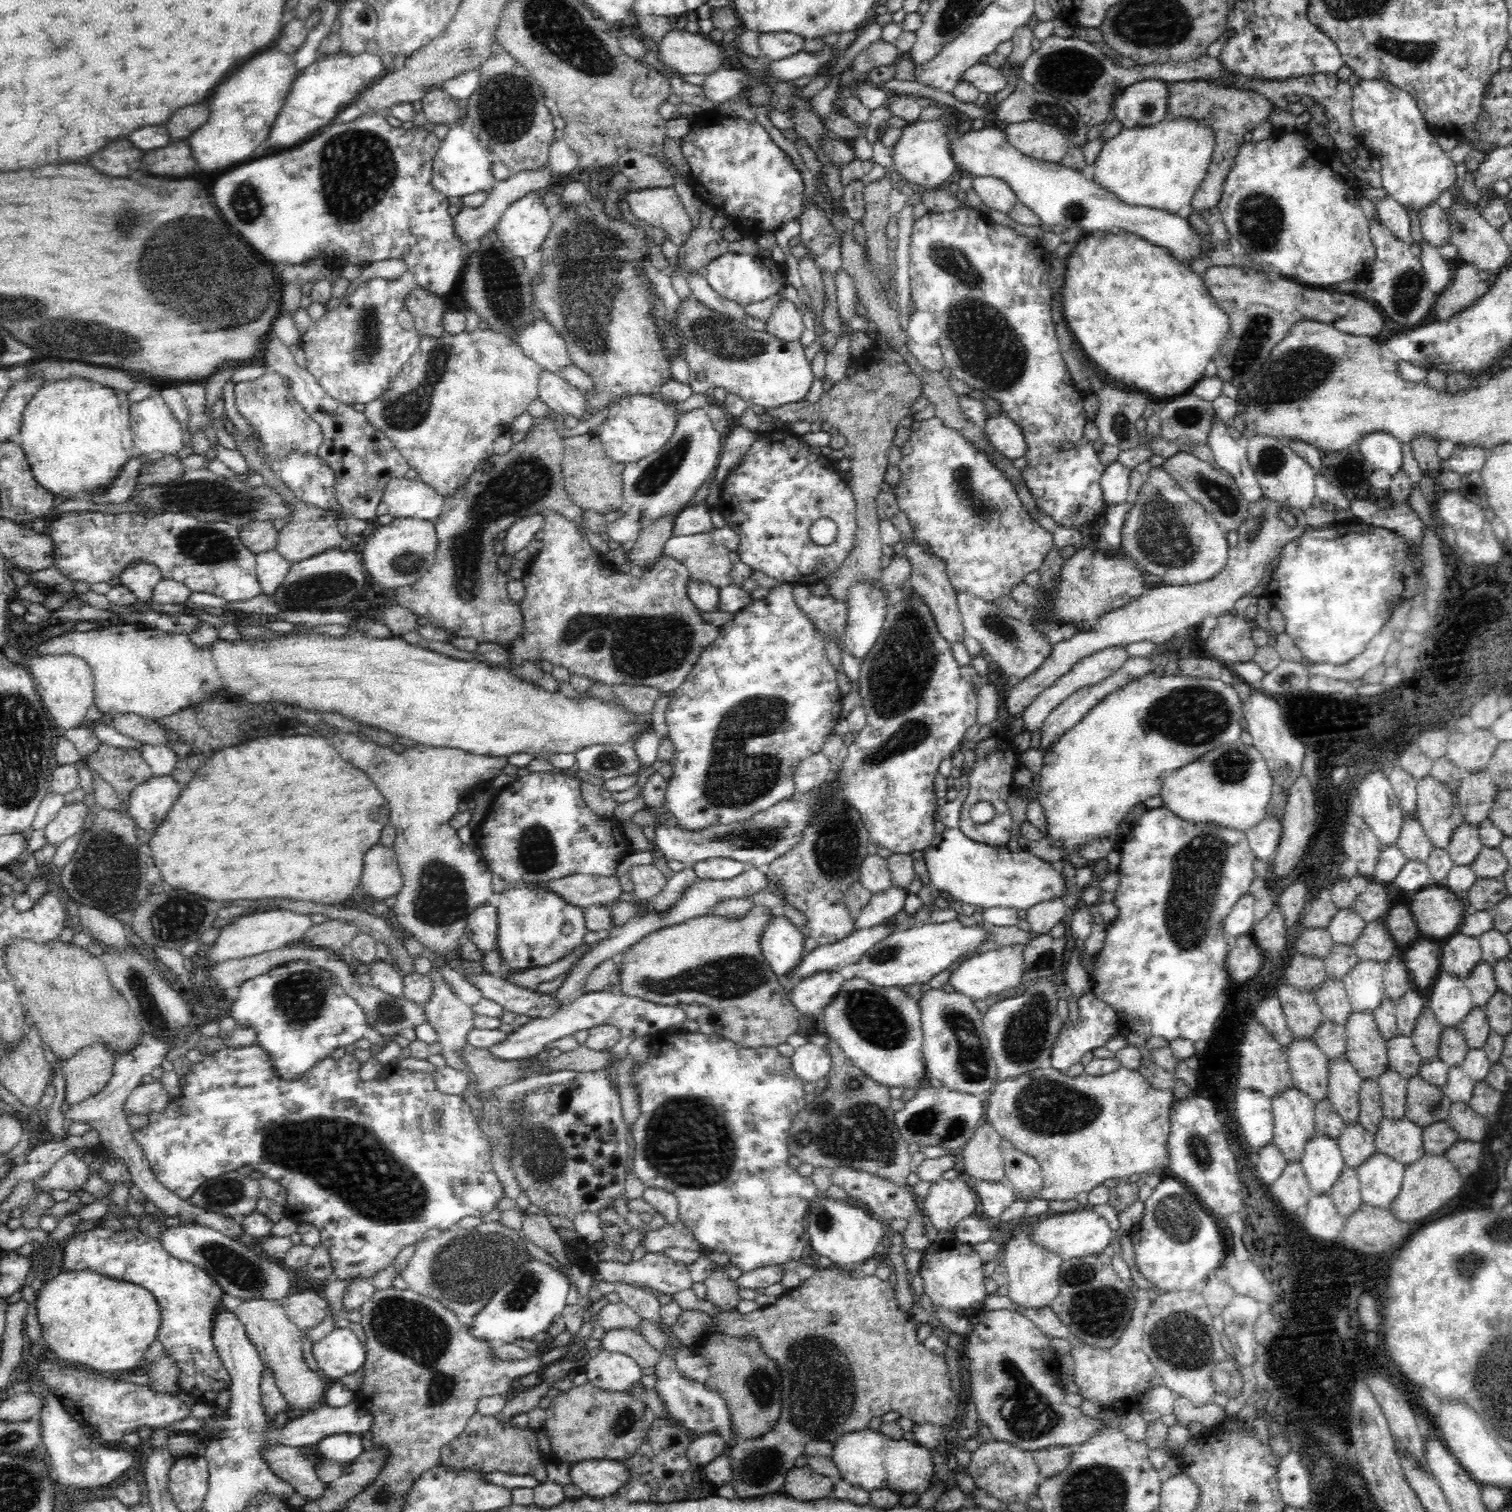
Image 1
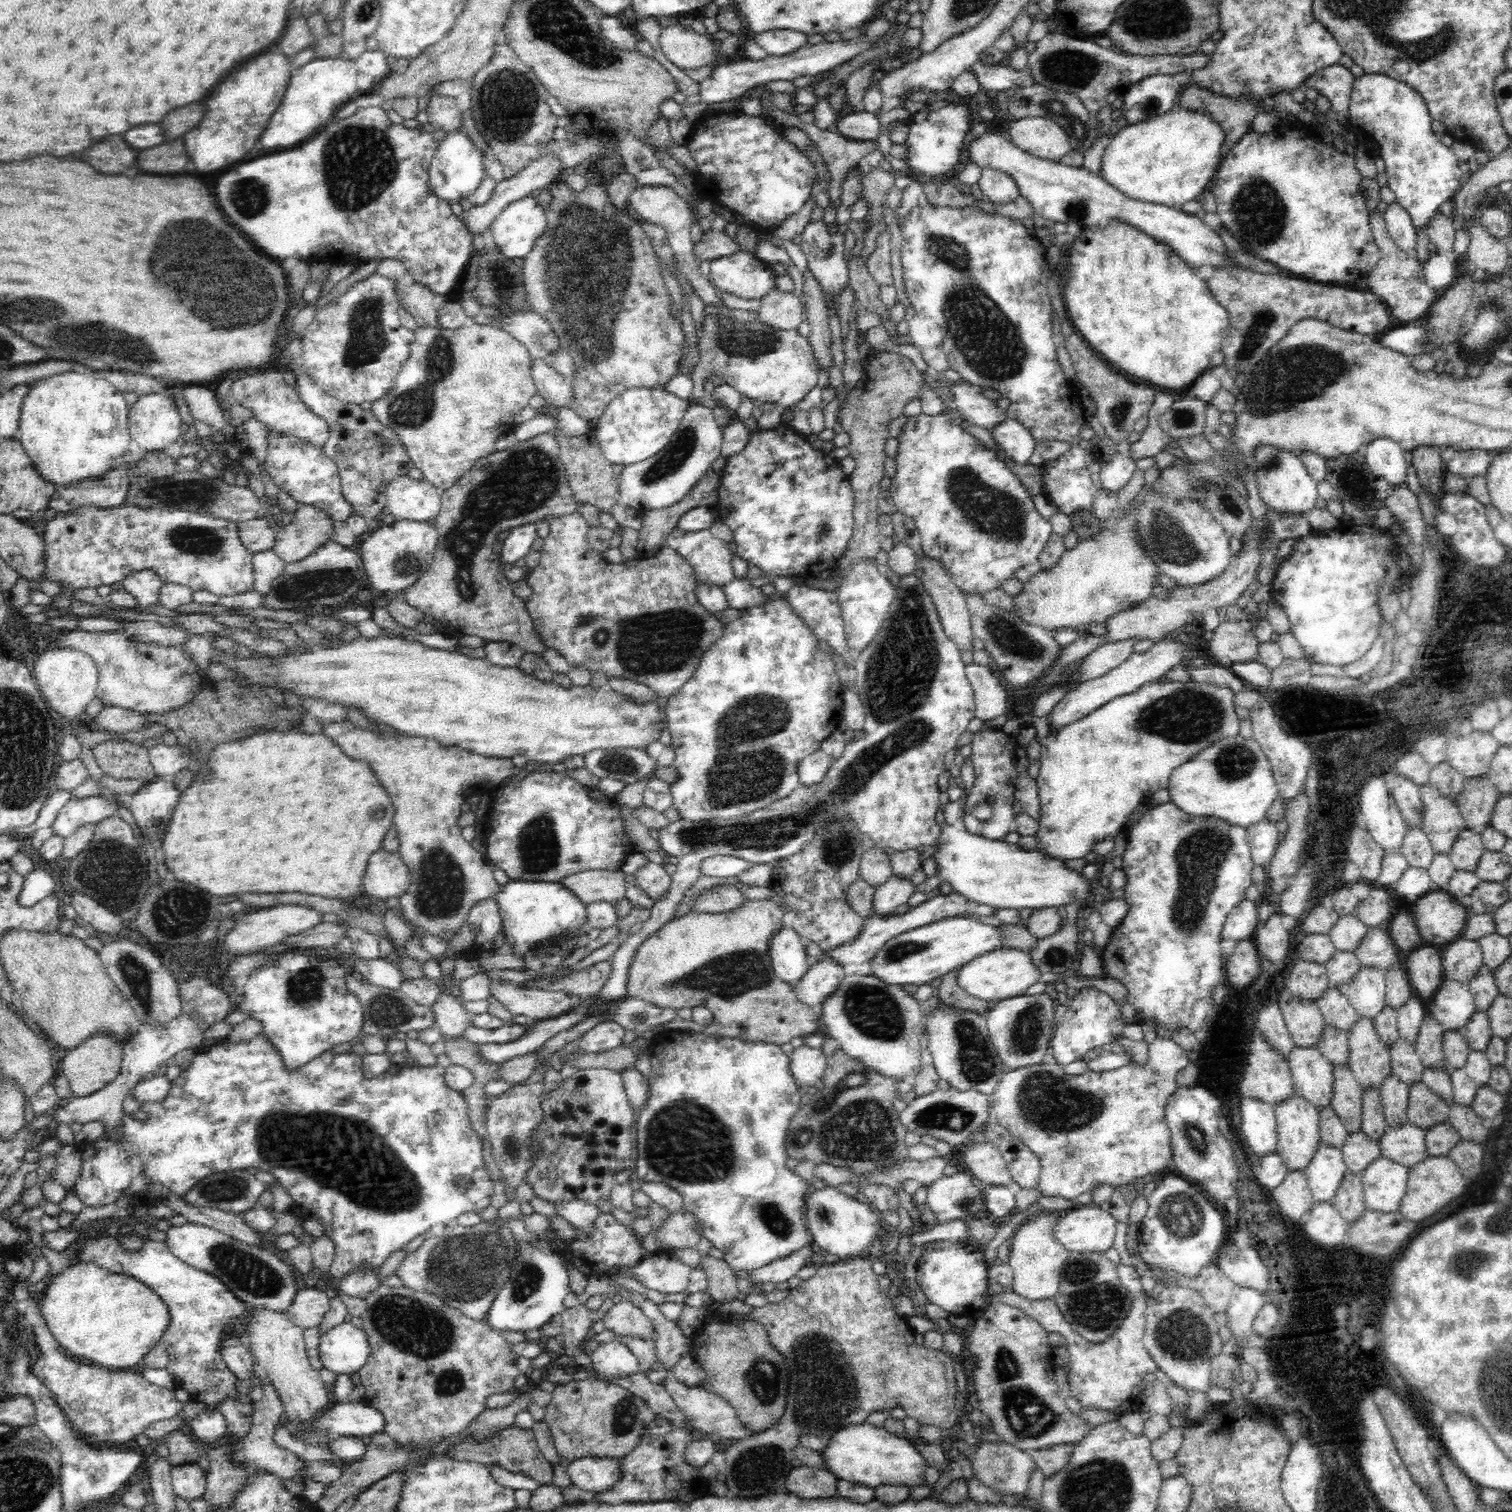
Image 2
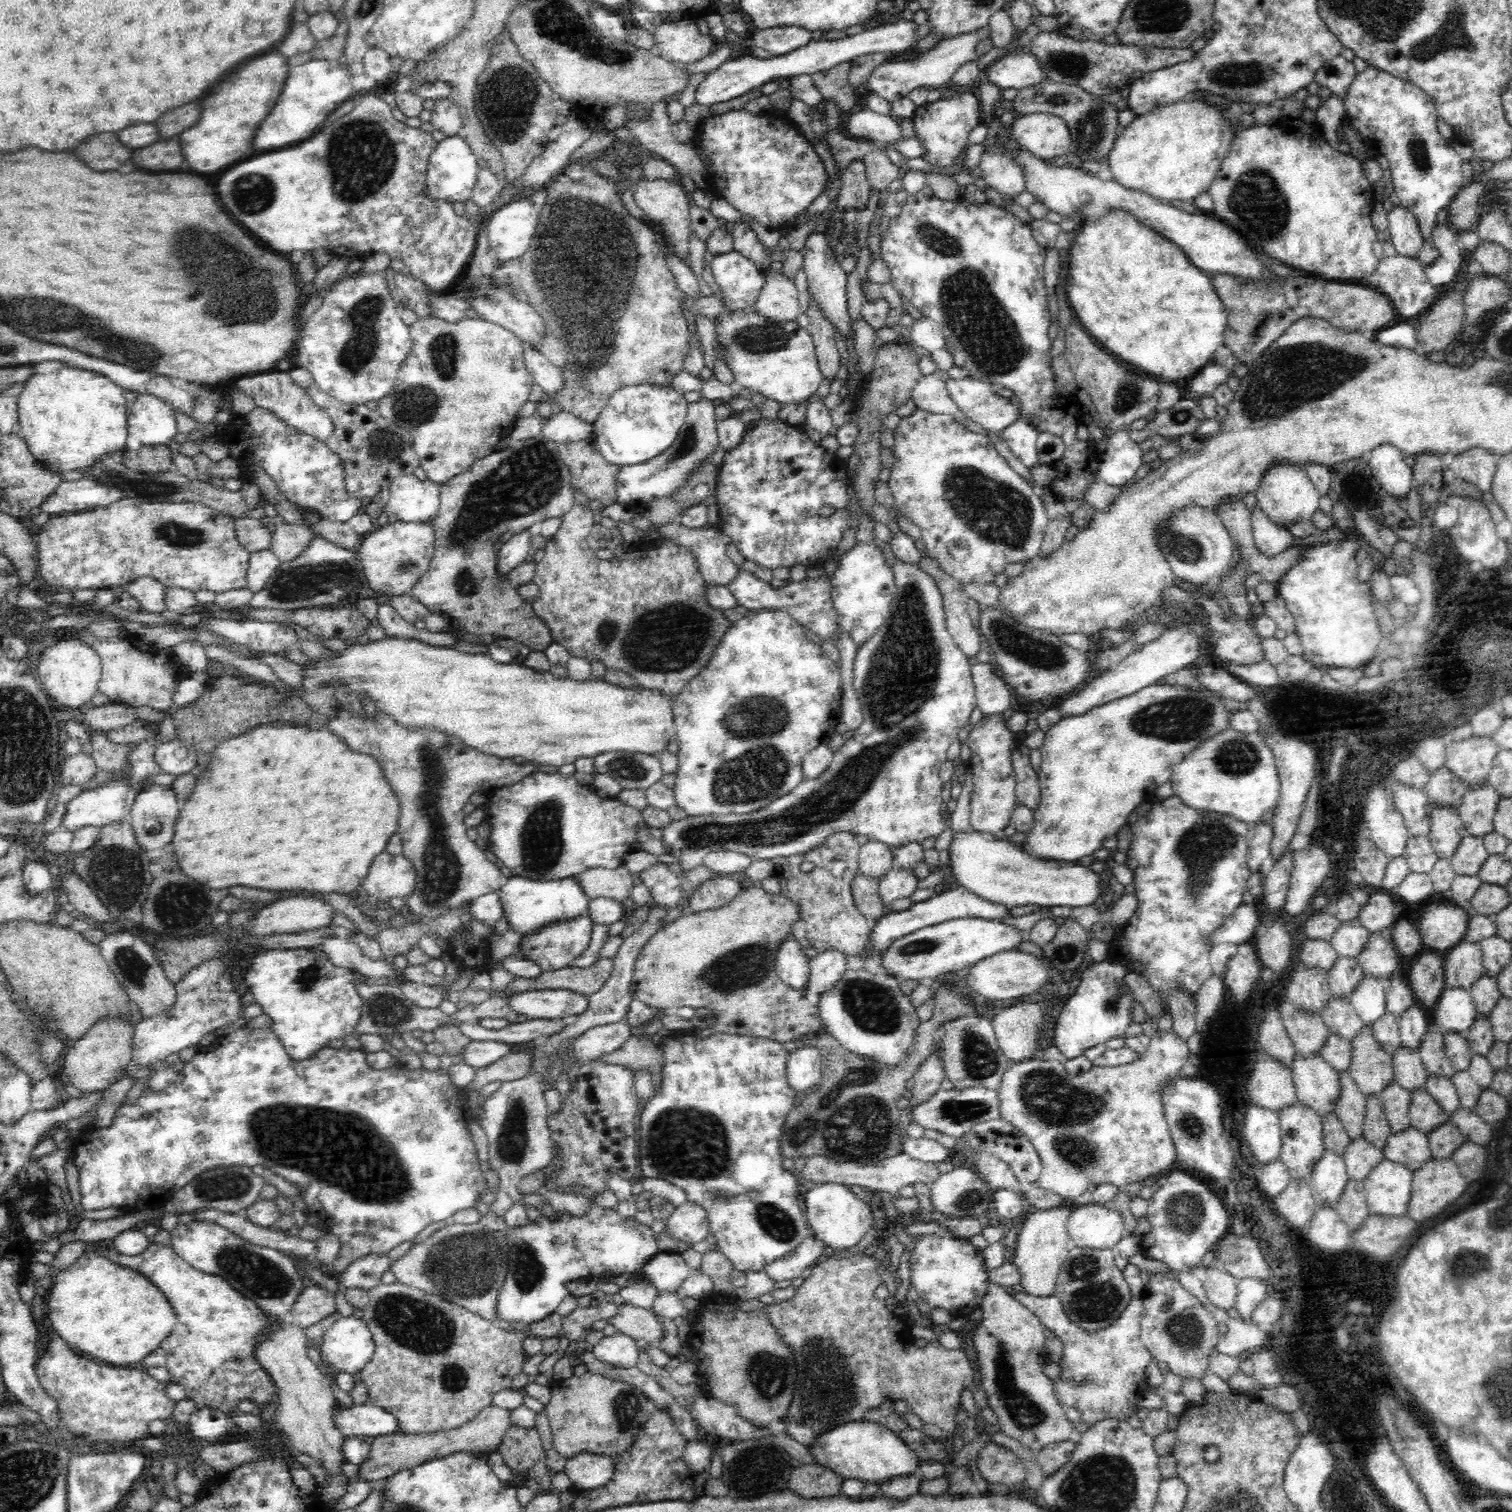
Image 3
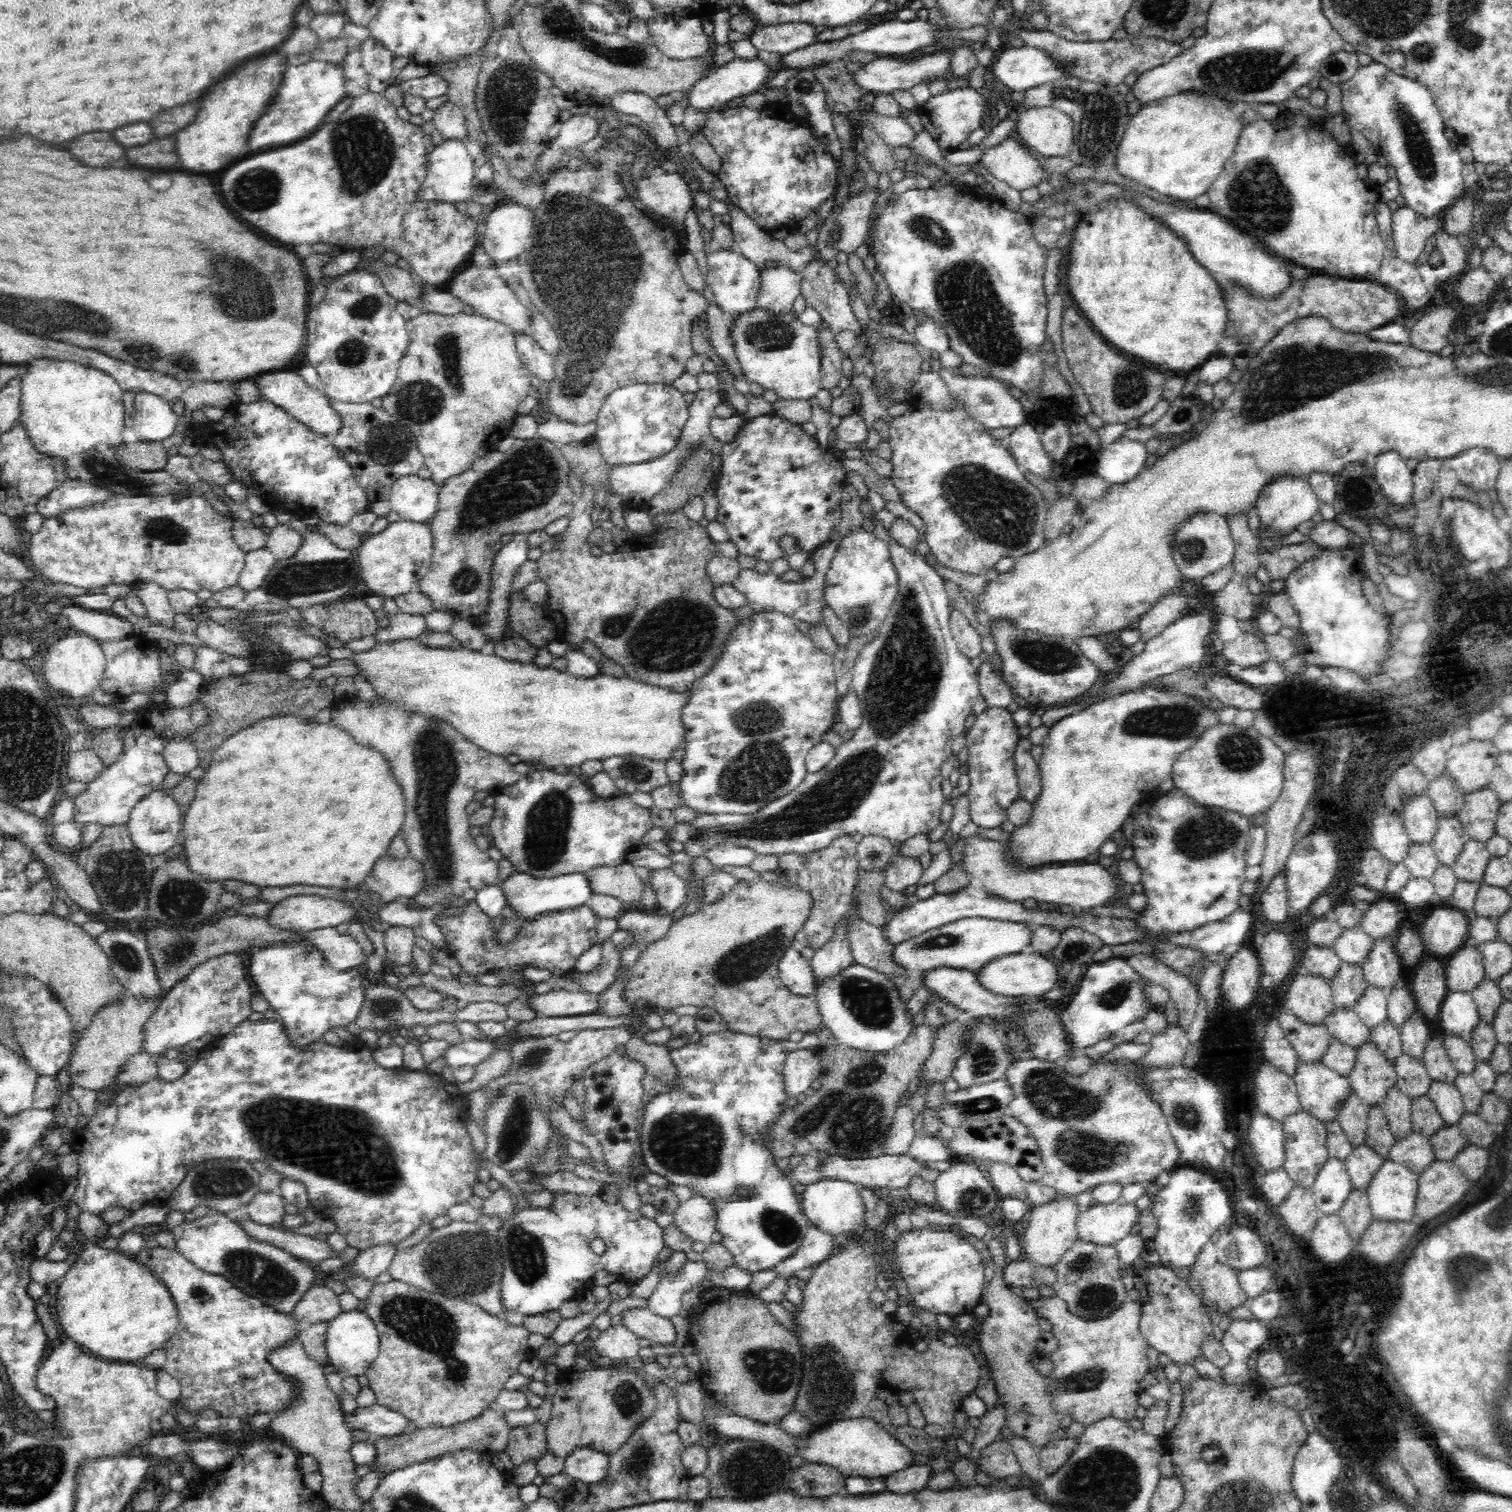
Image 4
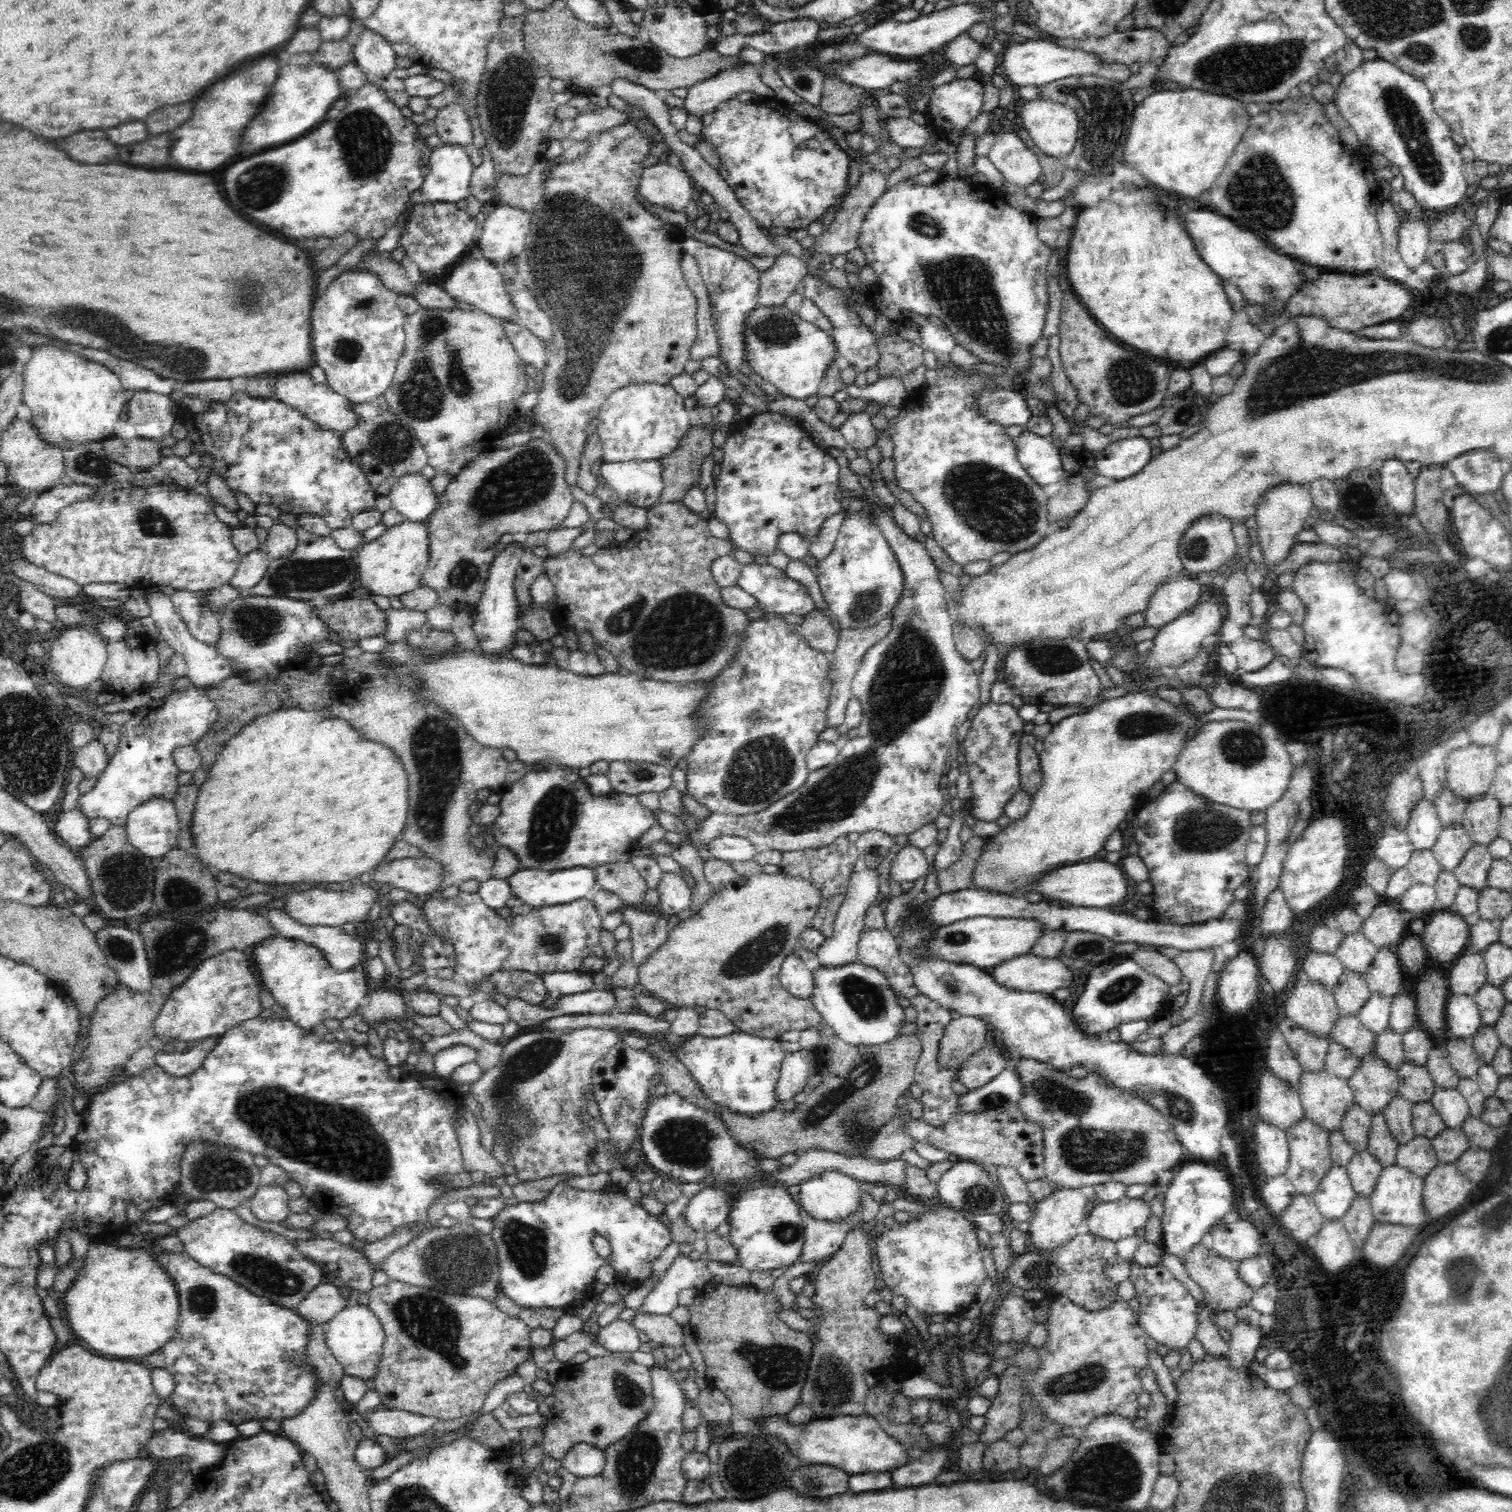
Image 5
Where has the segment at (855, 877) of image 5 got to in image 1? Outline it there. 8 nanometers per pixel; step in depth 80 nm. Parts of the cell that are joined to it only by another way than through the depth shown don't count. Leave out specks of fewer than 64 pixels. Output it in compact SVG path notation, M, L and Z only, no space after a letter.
M838 970L816 972L795 984L792 988L791 1000L800 1012L818 1018L824 1012L825 1005L840 990L843 980Z

